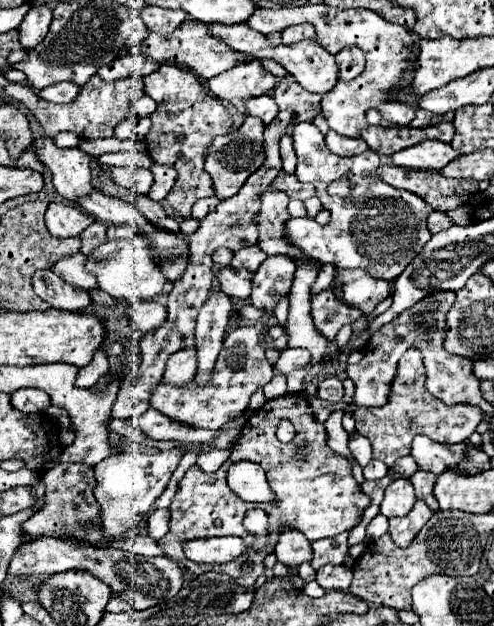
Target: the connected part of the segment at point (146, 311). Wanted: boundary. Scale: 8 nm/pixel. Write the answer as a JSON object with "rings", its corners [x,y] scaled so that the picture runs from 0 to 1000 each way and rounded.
{"rings":[[[287,481],[259,490],[259,503],[283,532],[308,529],[336,513],[336,490],[324,481]]]}

